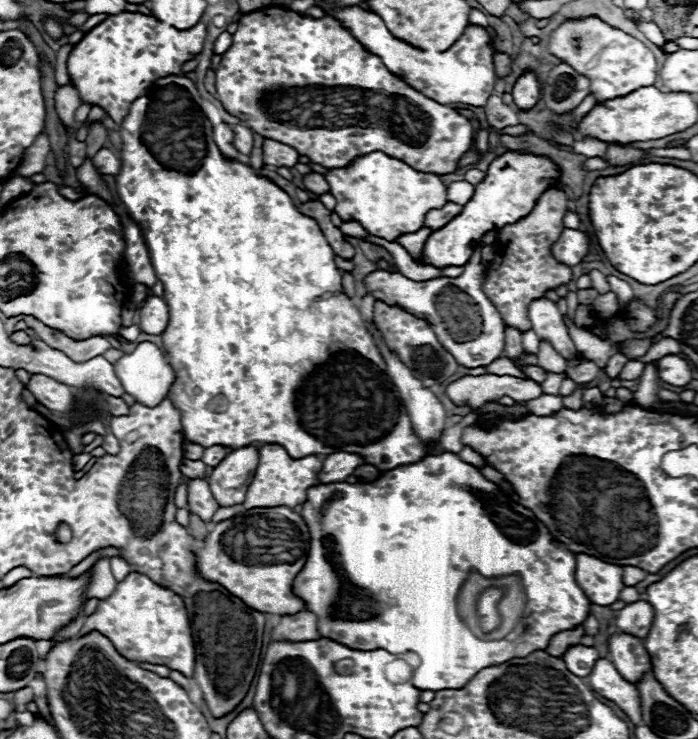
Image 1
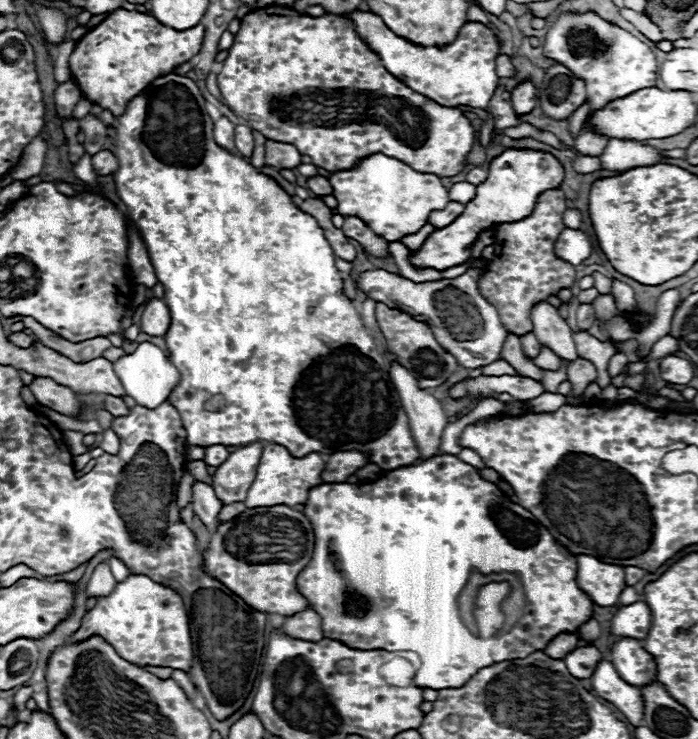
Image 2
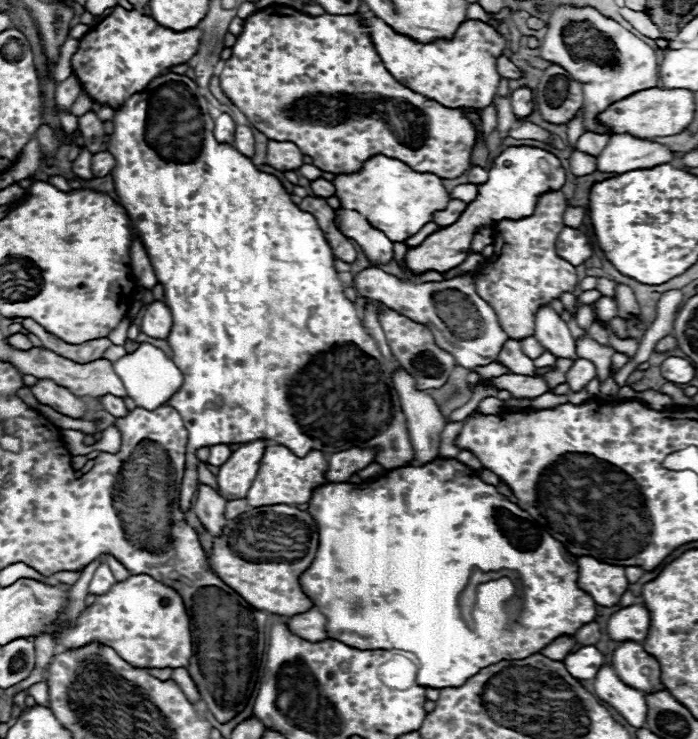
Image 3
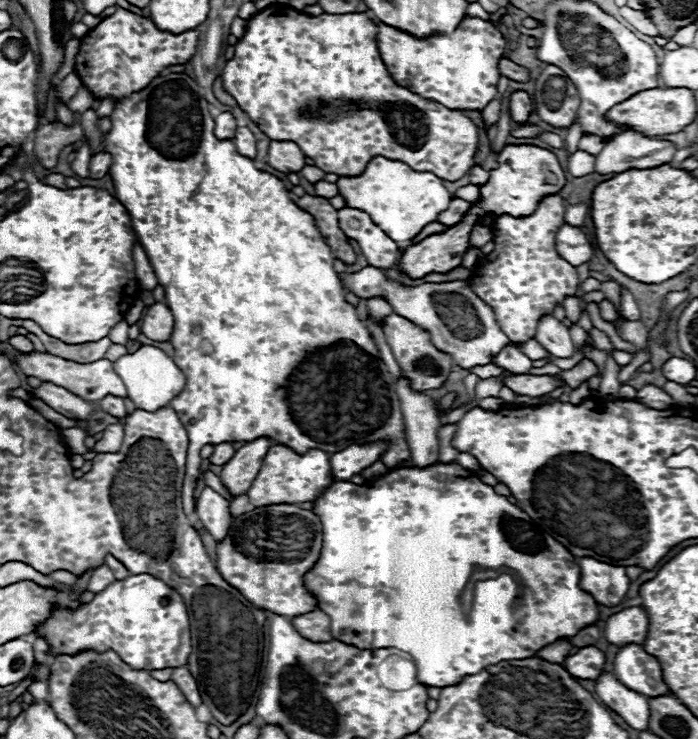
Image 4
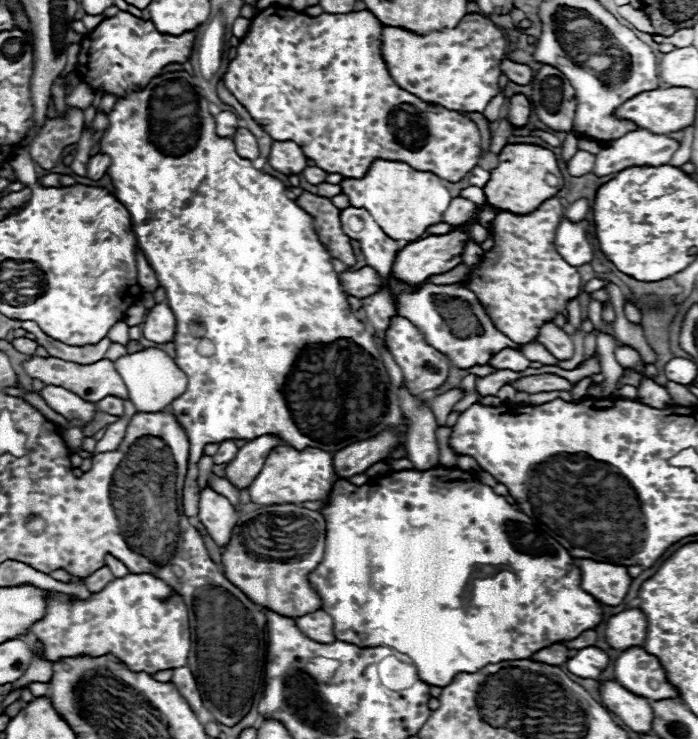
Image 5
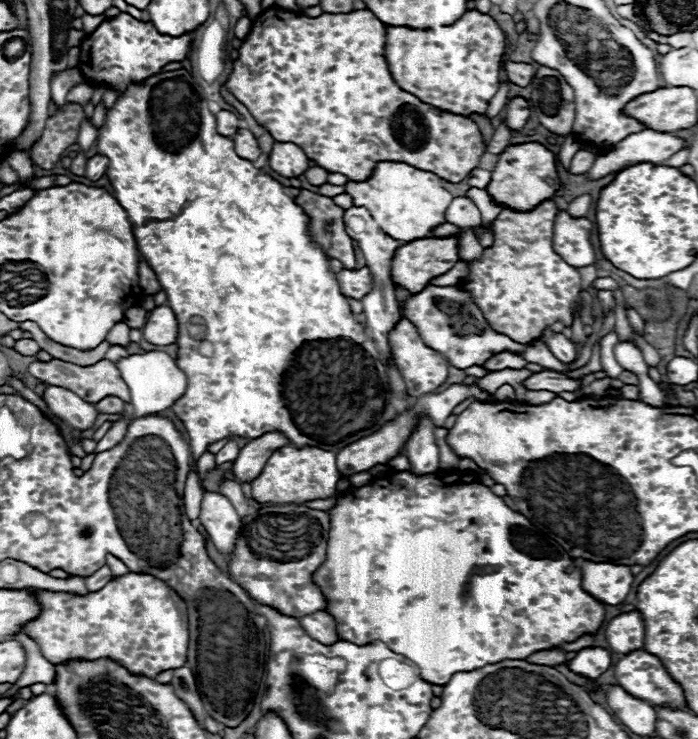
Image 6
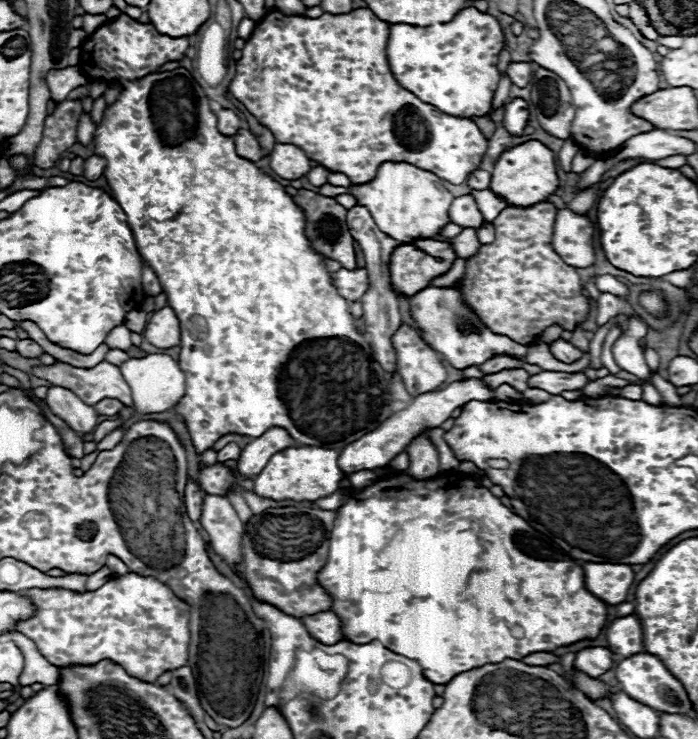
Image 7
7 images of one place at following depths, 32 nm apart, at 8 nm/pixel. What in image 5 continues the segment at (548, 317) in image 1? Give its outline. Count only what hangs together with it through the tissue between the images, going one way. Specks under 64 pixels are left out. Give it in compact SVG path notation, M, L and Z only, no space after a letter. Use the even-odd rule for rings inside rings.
M544 322L540 326L540 332L536 336L536 340L558 360L568 360L574 356L574 346L570 336L558 328L554 322Z

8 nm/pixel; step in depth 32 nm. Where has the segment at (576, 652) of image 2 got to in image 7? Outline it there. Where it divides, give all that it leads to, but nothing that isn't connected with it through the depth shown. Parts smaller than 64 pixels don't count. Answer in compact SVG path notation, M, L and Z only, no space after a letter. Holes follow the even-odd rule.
M584 648L574 658L574 668L590 678L598 678L614 664L612 652L606 648Z

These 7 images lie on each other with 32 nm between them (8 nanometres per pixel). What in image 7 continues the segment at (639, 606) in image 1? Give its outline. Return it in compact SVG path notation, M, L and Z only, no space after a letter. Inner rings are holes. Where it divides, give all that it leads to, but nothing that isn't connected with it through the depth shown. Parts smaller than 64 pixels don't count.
M628 614L612 620L606 626L606 640L610 650L618 656L632 656L636 652L644 652L642 646L642 624L636 614Z

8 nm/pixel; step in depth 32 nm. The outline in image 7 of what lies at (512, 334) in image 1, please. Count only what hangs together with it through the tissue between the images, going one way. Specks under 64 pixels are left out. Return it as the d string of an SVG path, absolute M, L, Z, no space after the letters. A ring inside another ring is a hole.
M500 354L500 356L494 356L488 362L484 362L480 366L480 370L484 374L494 374L494 372L500 372L500 370L506 370L506 368L522 368L522 364L524 364L524 360L520 360L520 358L514 358L514 356L508 356L508 354Z

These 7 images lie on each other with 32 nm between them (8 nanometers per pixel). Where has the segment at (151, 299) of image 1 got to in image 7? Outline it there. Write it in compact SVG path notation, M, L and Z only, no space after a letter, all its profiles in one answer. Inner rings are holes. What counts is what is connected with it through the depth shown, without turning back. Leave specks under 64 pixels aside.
M170 306L154 310L142 336L156 348L170 348L180 342L180 322Z

